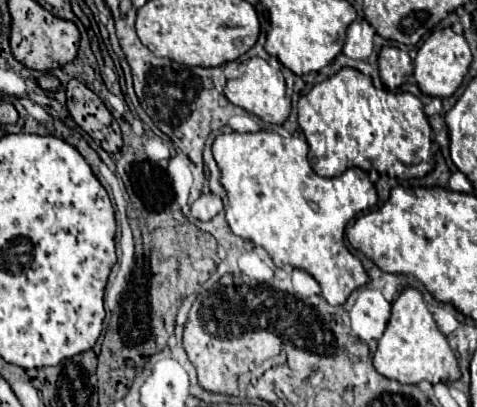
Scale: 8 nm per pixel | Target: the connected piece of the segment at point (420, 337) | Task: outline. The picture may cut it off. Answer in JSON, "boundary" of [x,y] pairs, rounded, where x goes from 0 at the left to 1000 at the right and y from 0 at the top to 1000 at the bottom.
{"boundary":[[[849,708],[841,727],[824,742],[820,781],[811,791],[803,830],[795,835],[782,894],[795,919],[841,943],[878,943],[887,934],[904,943],[950,939],[966,924],[954,865],[937,845],[937,830],[920,816],[895,747],[887,742],[883,717],[870,708]]]}

